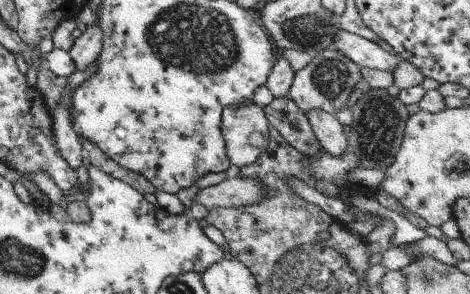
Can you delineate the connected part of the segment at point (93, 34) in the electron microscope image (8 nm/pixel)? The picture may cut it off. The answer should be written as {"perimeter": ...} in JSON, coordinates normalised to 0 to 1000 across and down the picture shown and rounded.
{"perimeter":[[[209,78],[185,88],[181,105],[153,139],[143,180],[162,238],[183,238],[211,190],[215,170],[217,109],[209,99]]]}

